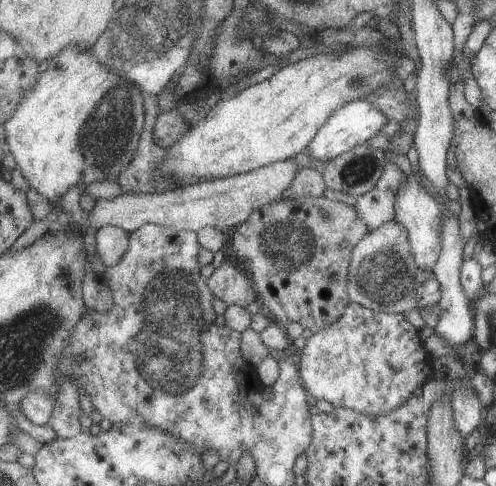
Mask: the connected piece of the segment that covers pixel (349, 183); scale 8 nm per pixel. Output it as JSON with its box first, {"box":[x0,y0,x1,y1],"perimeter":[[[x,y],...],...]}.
{"box":[320,142,386,197],"perimeter":[[[363,142],[348,152],[339,154],[327,161],[325,168],[320,168],[321,178],[325,188],[357,197],[367,193],[379,180],[386,164],[385,151],[369,146]]]}

